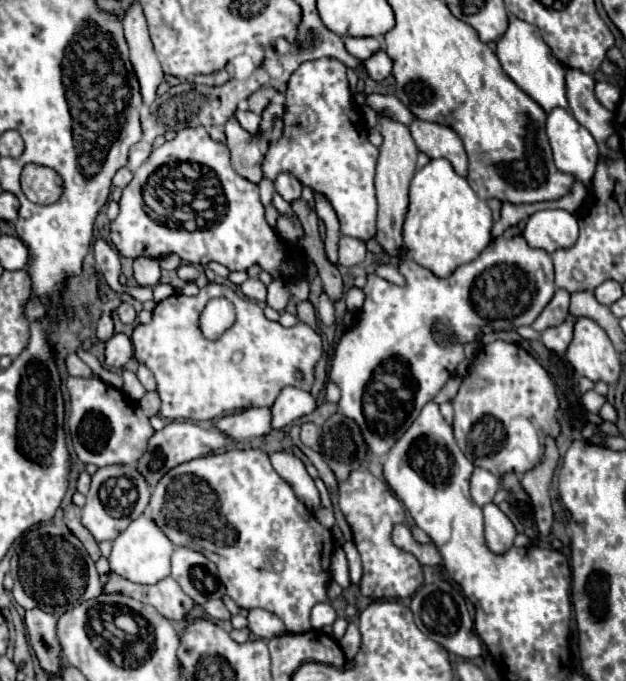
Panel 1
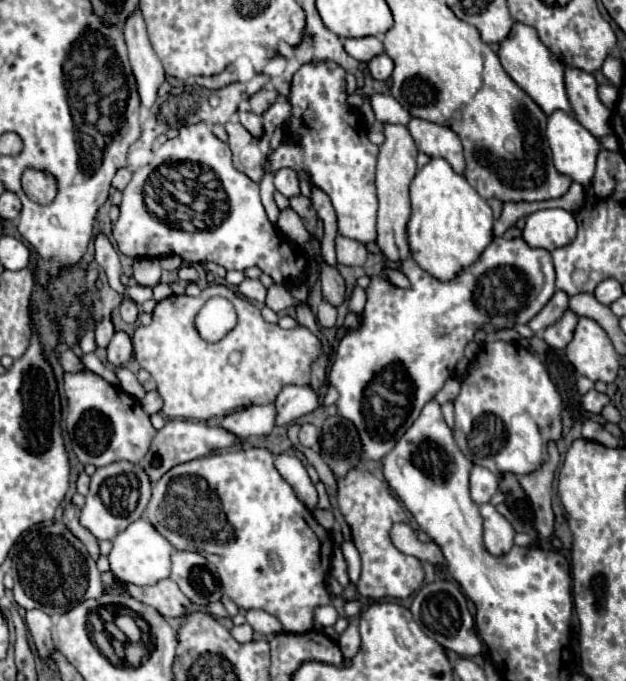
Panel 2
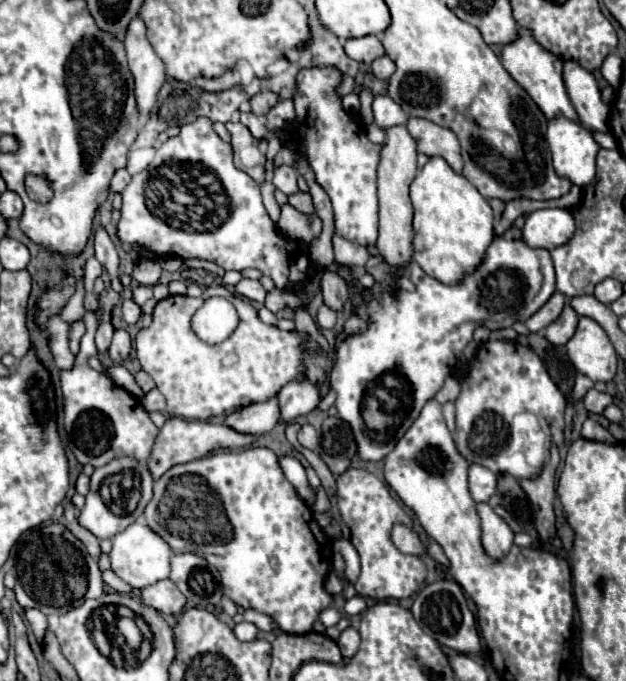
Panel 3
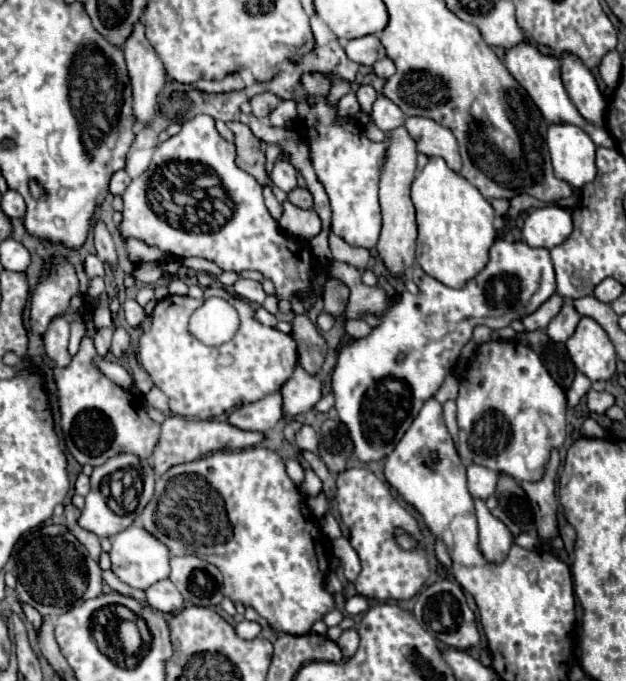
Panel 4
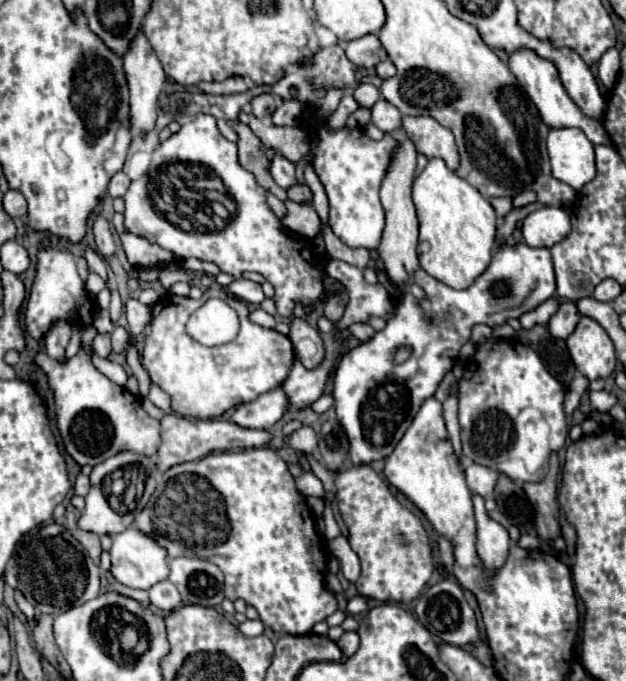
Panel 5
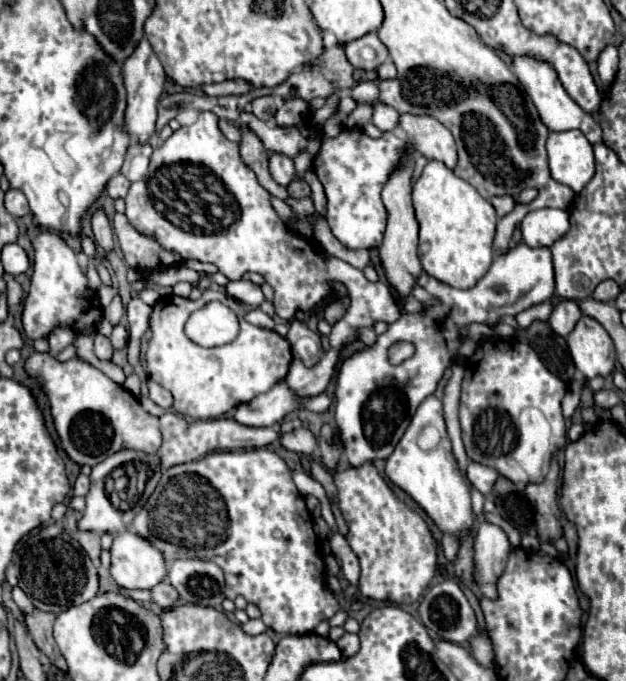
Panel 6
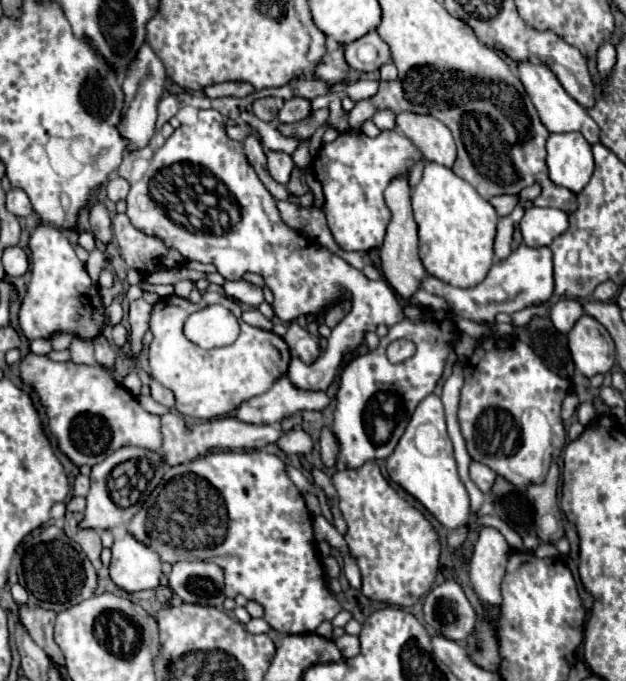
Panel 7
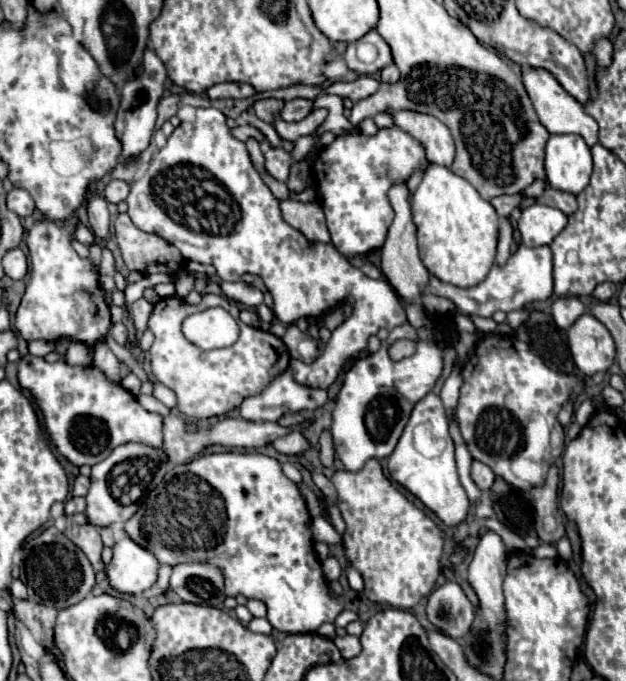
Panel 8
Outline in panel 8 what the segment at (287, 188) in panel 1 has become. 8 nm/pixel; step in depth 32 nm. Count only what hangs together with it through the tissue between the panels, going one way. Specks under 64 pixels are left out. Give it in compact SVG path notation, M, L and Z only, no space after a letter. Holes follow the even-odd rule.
M262 144L262 150L266 156L266 170L270 172L270 176L274 176L280 182L286 182L292 166L292 156L282 148L270 148L266 144Z

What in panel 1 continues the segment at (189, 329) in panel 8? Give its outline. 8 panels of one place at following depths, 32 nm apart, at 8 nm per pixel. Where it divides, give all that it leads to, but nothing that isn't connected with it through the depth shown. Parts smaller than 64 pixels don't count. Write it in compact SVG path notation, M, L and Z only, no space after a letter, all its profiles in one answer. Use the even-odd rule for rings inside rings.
M216 298L210 300L208 306L204 308L202 316L200 316L200 324L202 324L202 332L206 338L220 338L220 334L232 326L234 322L234 306L224 300L224 298Z

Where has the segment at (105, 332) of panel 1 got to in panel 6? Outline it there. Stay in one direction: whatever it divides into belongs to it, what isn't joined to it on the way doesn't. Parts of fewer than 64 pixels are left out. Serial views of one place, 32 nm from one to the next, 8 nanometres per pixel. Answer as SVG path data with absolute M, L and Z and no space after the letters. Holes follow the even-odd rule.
M96 334L94 338L94 354L100 358L100 360L110 360L112 358L112 344L110 344L110 338L102 336L102 334Z

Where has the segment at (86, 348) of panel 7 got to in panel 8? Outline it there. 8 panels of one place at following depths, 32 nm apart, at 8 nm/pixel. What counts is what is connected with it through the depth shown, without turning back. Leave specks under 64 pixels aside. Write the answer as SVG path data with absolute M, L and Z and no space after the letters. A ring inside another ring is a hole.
M70 342L66 350L66 362L68 364L82 364L82 366L92 366L92 348L86 346L84 342Z

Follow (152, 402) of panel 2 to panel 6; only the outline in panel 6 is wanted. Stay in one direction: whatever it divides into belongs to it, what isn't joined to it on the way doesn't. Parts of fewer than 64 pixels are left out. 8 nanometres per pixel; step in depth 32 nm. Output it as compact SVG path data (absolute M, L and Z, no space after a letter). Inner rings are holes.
M148 380L148 388L150 388L150 394L148 394L150 400L168 412L172 408L172 394L168 394L168 390L164 390L160 384L156 384L152 380Z

